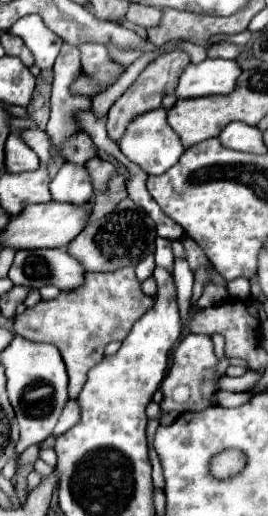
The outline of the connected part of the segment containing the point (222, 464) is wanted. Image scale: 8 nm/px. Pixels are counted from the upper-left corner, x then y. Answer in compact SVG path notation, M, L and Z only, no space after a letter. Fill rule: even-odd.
M232 449L232 451L224 451L218 457L214 457L210 469L212 469L214 477L226 479L226 477L232 477L232 475L240 473L244 465L246 465L246 457L242 455L242 451Z

